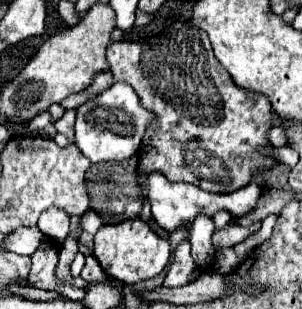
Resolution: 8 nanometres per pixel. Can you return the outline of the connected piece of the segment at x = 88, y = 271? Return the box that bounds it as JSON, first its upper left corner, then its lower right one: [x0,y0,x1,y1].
[82,255,116,283]

